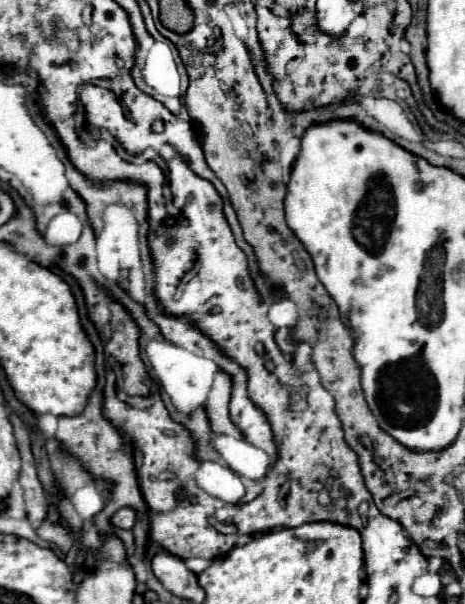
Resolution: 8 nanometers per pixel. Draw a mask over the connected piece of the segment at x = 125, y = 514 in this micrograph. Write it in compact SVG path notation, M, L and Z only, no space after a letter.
M120 508L114 516L112 516L112 524L114 526L118 526L118 528L134 528L134 524L136 524L136 510L132 510L132 508Z

